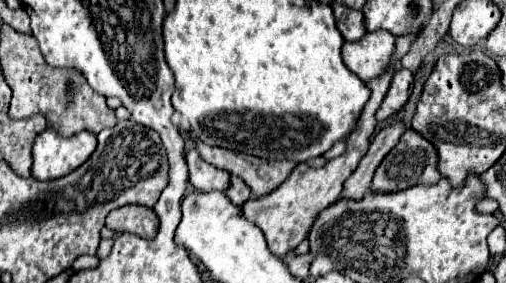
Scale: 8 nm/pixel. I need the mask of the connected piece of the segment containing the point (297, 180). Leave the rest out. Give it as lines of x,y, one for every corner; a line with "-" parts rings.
420,31
414,33
414,35
400,35
400,37
396,37
396,49
394,49
394,55
392,55
392,59
390,59
390,63
388,63
386,73
382,73
378,79
366,83
366,85
370,87
370,93
372,93
372,95
370,95
368,103
364,105
364,109
362,109
362,113
360,113
360,119
358,119
358,125
354,127
354,133
350,133
350,137
346,137
346,151
344,151
340,157
328,161
324,167
320,168
312,168
307,164
300,163
293,169
292,173
290,173
290,177
288,177
278,189
274,189
270,195
260,197
260,199
250,199
250,201
244,203
244,207
242,207
244,215
246,215
252,223
258,223
258,225
260,225
262,233
266,235
268,249
270,249
274,255
284,257
290,249
298,247
300,241
302,241
302,239
306,237
306,233
310,231
310,227
312,227
312,223
314,223
314,217
316,217
322,209
326,209
326,207
330,207
332,203
338,201
338,197
340,197
340,193
342,193
344,181
350,177
350,173
354,173
358,161
362,159
362,155
366,153
366,149
368,149
368,145
370,145
370,137
372,137
372,133
374,133
374,129
376,129
374,113
378,111
382,99
384,99
386,93
388,93
390,79
392,79
392,75
394,75
396,63
410,51
410,45
416,41
418,35
420,35

